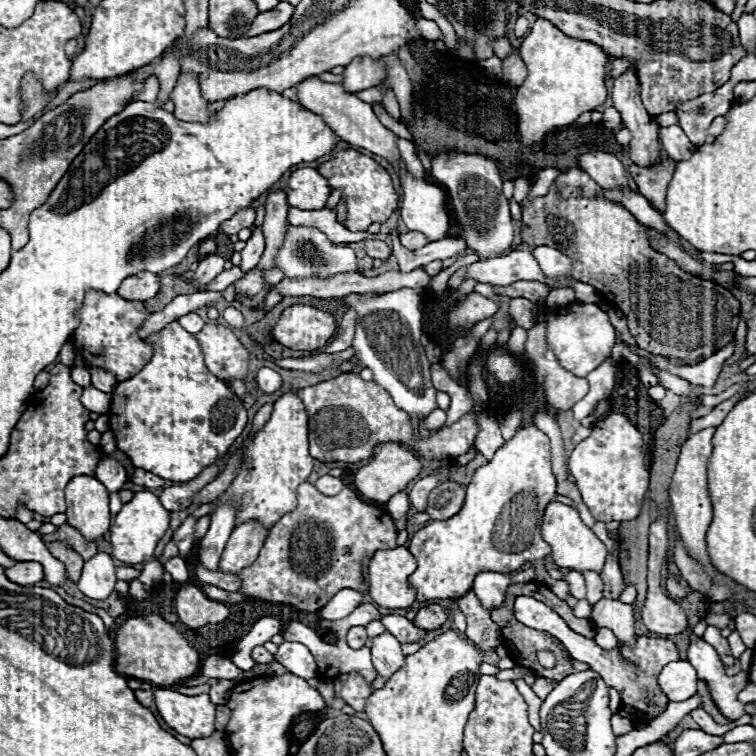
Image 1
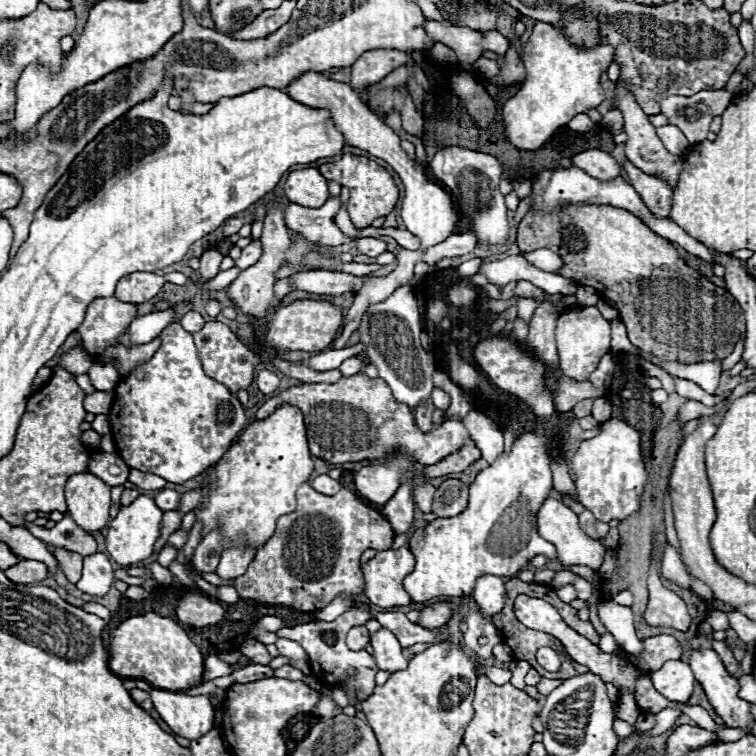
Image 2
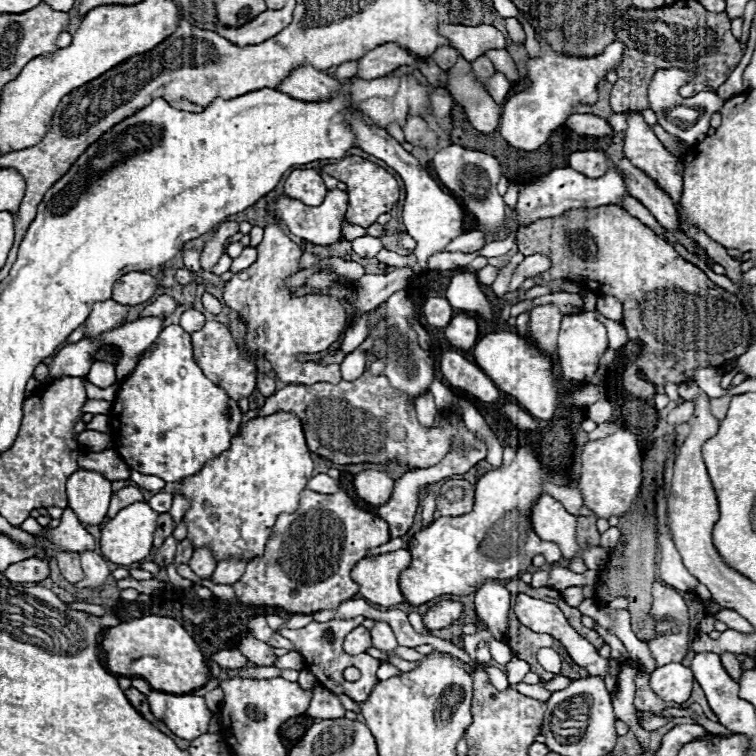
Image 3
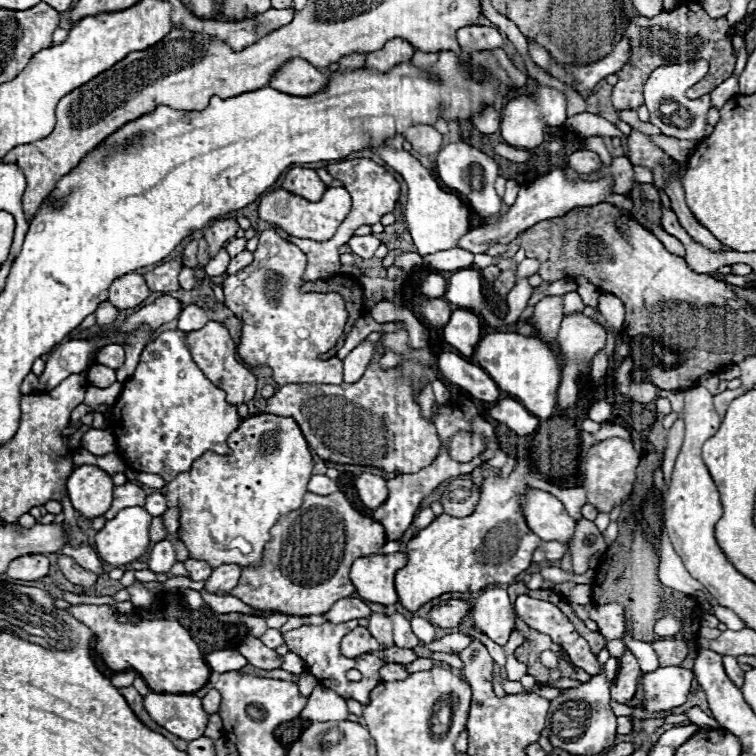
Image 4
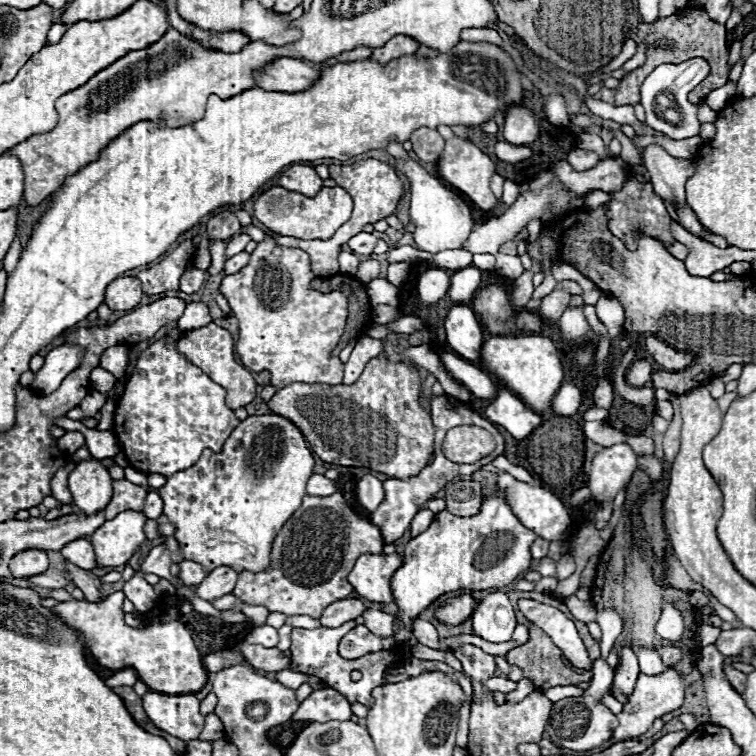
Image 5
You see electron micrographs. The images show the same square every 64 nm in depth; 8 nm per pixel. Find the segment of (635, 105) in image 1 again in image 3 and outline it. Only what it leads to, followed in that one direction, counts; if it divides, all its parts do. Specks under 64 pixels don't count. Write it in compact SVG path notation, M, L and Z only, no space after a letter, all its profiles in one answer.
M626 110L626 120L628 120L628 128L626 128L626 138L624 138L624 154L626 158L640 168L642 172L646 172L650 178L654 178L674 200L674 204L678 206L680 200L680 192L682 192L682 172L684 172L684 164L680 158L676 158L674 154L670 154L662 142L654 136L652 128L644 122L642 114L638 110Z

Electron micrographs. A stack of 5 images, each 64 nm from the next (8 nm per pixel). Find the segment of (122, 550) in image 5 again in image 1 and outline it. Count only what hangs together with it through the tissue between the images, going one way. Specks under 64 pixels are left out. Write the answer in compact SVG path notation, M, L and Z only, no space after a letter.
M136 492L134 498L122 506L120 514L110 526L112 556L124 564L142 564L154 556L154 548L170 526L170 512L160 504L160 498L154 492Z

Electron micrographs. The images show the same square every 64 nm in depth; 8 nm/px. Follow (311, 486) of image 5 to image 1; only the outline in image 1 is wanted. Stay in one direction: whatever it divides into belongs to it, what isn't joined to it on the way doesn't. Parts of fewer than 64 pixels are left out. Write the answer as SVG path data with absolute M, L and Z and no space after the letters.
M322 476L322 478L318 478L316 480L316 484L314 484L322 494L326 494L326 496L336 496L342 488L344 488L344 482L340 480L340 478L334 478L334 476Z

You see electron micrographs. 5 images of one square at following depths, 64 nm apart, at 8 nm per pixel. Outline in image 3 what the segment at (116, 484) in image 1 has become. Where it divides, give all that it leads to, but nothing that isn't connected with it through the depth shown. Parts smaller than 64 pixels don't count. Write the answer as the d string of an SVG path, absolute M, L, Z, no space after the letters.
M104 450L104 452L86 452L80 456L78 464L84 470L94 470L100 472L106 480L116 482L116 480L128 480L130 468L124 464L124 460L118 456L116 450Z

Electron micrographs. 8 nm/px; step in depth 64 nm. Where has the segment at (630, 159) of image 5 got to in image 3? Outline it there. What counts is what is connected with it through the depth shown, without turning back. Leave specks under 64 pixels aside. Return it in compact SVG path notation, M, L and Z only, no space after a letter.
M572 114L566 120L566 126L572 128L574 132L580 132L586 136L606 136L606 134L614 132L604 118L594 116L594 114Z

